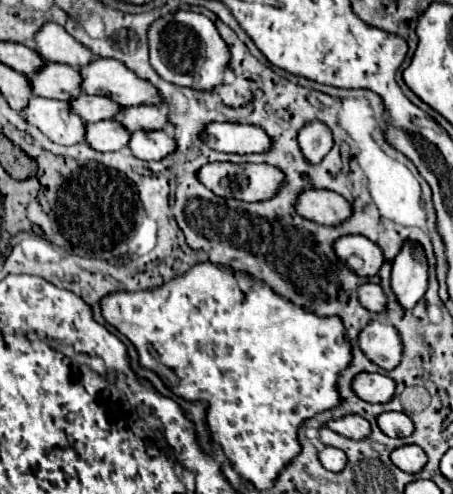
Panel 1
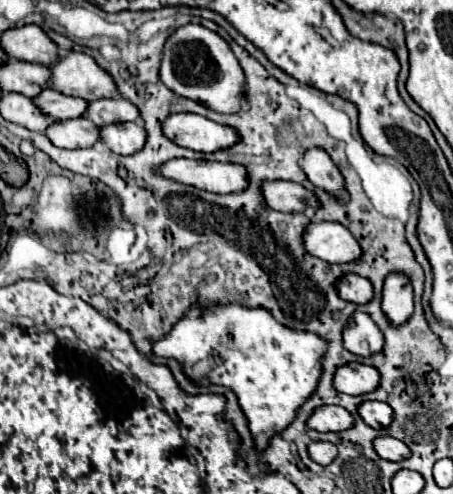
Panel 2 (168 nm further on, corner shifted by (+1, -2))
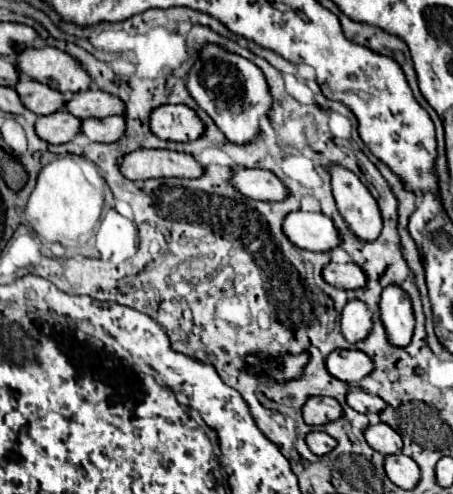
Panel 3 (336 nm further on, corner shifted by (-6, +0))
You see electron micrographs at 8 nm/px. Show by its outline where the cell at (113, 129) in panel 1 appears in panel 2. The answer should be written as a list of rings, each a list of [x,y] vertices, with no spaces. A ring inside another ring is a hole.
[[[85,116],[65,122],[53,122],[45,130],[45,136],[59,148],[89,148],[99,142],[99,128]]]

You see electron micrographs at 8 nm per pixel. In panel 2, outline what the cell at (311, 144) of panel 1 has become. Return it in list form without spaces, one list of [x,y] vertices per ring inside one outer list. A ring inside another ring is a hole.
[[[321,148],[307,150],[301,160],[301,168],[317,188],[323,188],[339,202],[349,200],[345,180],[325,150],[321,150]]]

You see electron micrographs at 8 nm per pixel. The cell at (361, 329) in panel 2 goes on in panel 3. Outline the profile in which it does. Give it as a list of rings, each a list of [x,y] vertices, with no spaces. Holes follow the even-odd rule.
[[[352,300],[342,310],[342,334],[350,344],[358,344],[372,332],[372,312],[360,300]]]

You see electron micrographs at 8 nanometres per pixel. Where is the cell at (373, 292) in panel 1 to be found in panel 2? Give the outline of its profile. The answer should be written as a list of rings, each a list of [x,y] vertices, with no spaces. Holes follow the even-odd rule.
[[[359,274],[341,276],[337,280],[337,292],[341,298],[355,302],[355,304],[367,304],[373,298],[371,282]]]

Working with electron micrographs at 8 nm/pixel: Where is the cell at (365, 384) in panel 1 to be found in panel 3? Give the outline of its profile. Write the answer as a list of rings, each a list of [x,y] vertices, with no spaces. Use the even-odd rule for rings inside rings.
[[[336,350],[326,358],[326,368],[334,378],[358,386],[374,370],[374,364],[360,350]]]

